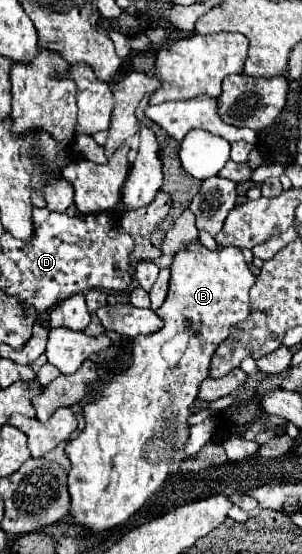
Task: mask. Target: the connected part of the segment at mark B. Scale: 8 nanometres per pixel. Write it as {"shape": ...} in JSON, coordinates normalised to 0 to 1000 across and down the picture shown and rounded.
{"shape":[[[636,439],[616,453],[576,464],[563,489],[556,536],[517,561],[543,579],[543,590],[503,605],[450,608],[437,616],[424,666],[384,673],[351,691],[305,699],[305,717],[272,731],[285,771],[252,792],[225,796],[212,810],[238,839],[225,850],[232,930],[245,948],[298,962],[344,962],[411,944],[536,883],[563,857],[576,821],[603,814],[623,796],[636,727],[656,717],[662,688],[689,684],[709,634],[762,605],[762,594],[828,569],[828,522],[848,514],[848,496],[821,486],[795,449],[722,446],[715,453],[695,453],[662,439]]]}

